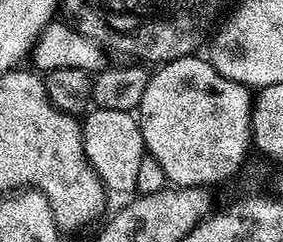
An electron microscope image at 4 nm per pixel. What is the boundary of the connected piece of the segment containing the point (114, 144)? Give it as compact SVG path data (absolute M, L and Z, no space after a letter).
M95 108L82 117L83 153L87 156L91 169L99 175L104 189L115 192L136 191L135 183L139 180L139 171L145 161L145 149L139 121L130 112Z

